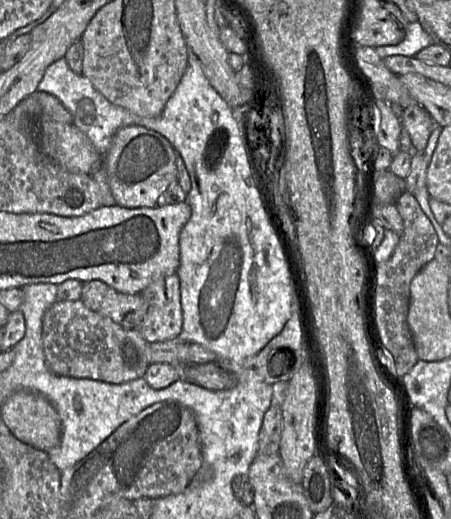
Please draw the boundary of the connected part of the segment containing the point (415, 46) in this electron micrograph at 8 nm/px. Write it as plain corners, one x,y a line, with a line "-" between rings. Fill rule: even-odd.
417,21
408,23
406,36
399,44
379,46
374,49
376,54
381,59
393,55
415,57
419,51
432,45
433,43
433,39
427,34
422,25

